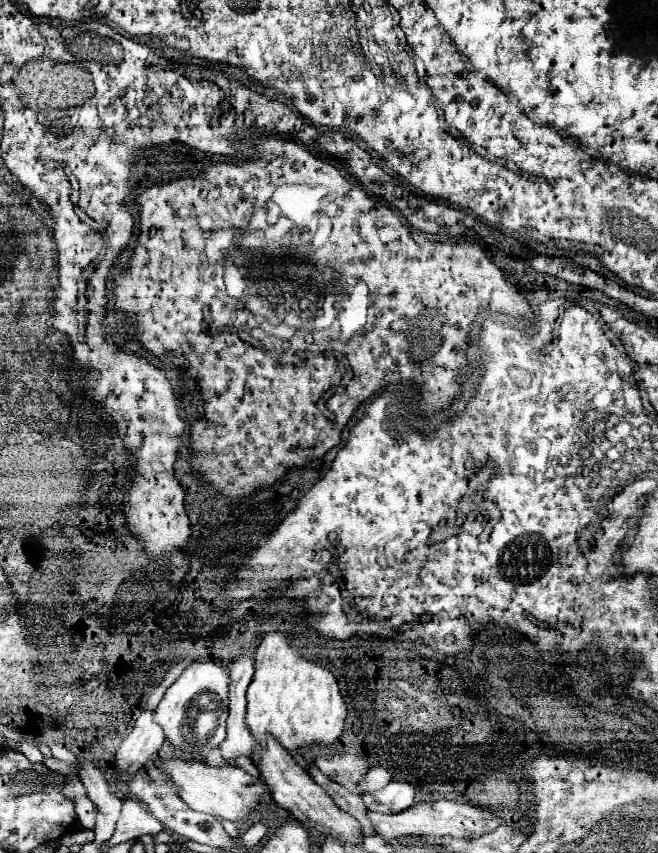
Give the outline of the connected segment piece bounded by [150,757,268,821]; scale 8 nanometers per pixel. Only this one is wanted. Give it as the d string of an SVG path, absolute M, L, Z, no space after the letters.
M176 757L150 761L150 765L154 765L160 773L164 773L168 783L174 789L178 789L182 801L188 803L190 809L200 811L200 813L210 813L210 815L216 815L216 817L222 817L228 821L246 819L248 811L256 809L264 795L268 797L266 785L236 765L212 767L204 761L184 761L184 759L176 759Z

